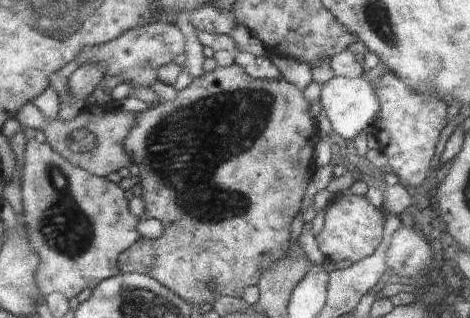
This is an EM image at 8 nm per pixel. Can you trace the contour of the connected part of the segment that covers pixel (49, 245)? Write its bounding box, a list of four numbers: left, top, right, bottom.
[22,138,138,299]

